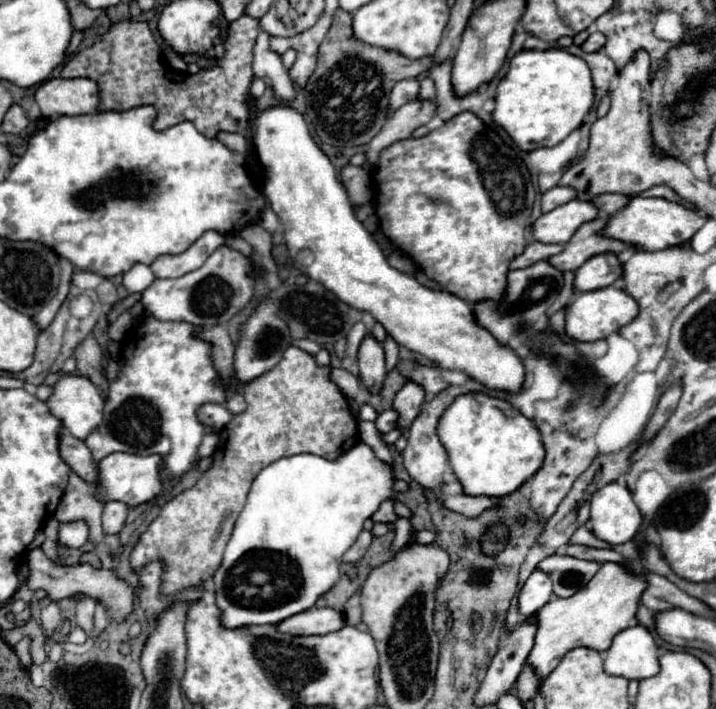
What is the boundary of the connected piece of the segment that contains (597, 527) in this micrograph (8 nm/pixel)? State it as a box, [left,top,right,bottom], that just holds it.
[591,483,643,545]

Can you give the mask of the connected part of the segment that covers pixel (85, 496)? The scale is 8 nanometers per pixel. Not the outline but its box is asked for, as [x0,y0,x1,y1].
[55,473,103,541]

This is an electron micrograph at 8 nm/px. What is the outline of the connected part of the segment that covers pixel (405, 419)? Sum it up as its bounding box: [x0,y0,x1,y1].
[393,381,425,427]

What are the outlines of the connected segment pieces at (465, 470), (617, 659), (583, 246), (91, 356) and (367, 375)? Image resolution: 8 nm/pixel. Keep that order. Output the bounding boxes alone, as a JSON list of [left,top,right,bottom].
[[439,393,543,497],[605,625,659,679],[549,217,637,271],[73,333,107,397],[357,333,387,393]]

